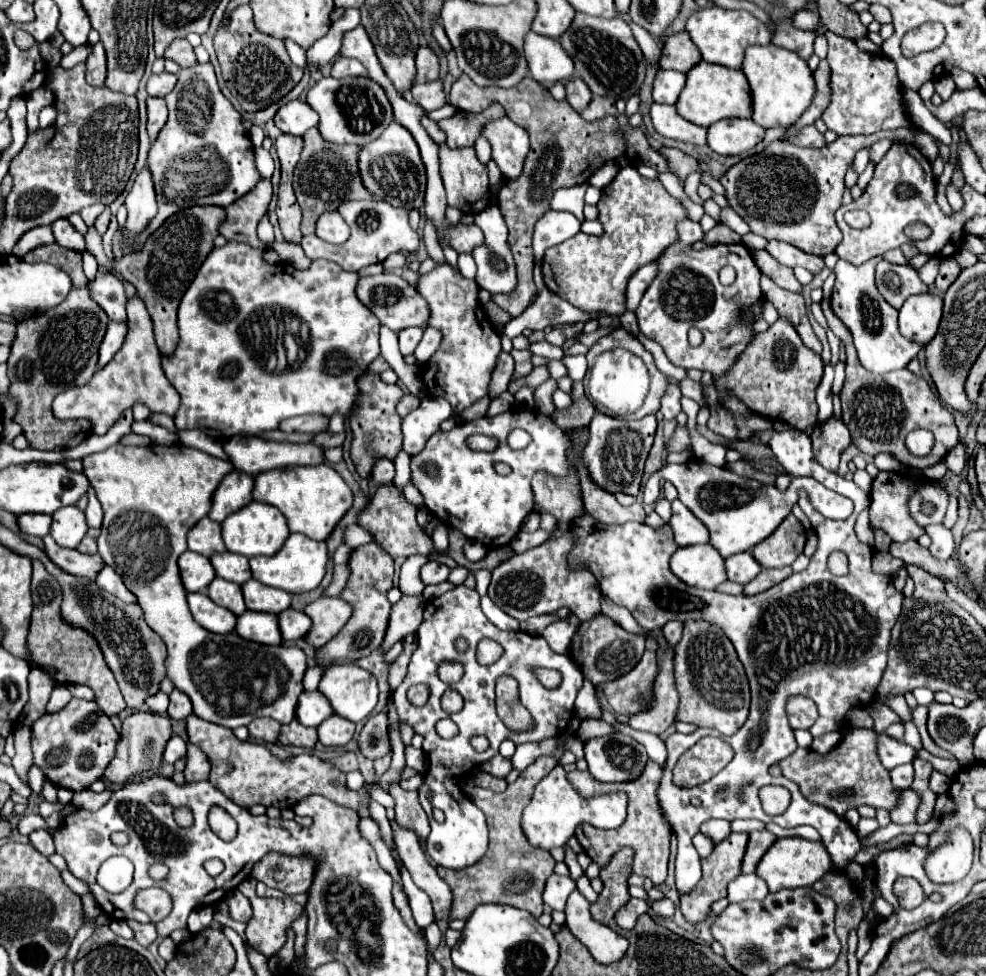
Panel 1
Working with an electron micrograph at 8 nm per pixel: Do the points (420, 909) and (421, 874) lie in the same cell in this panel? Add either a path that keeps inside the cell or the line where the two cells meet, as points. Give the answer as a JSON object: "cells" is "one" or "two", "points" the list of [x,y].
{"cells":"two","points":[[400,864],[403,864],[408,869],[414,884],[430,897],[436,919]]}

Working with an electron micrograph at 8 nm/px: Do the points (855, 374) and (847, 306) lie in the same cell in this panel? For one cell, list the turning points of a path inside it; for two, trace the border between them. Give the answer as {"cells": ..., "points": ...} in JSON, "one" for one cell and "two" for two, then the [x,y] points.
{"cells":"two","points":[[831,297],[832,310],[850,330],[860,364],[866,370],[884,375],[888,372],[907,368]]}

